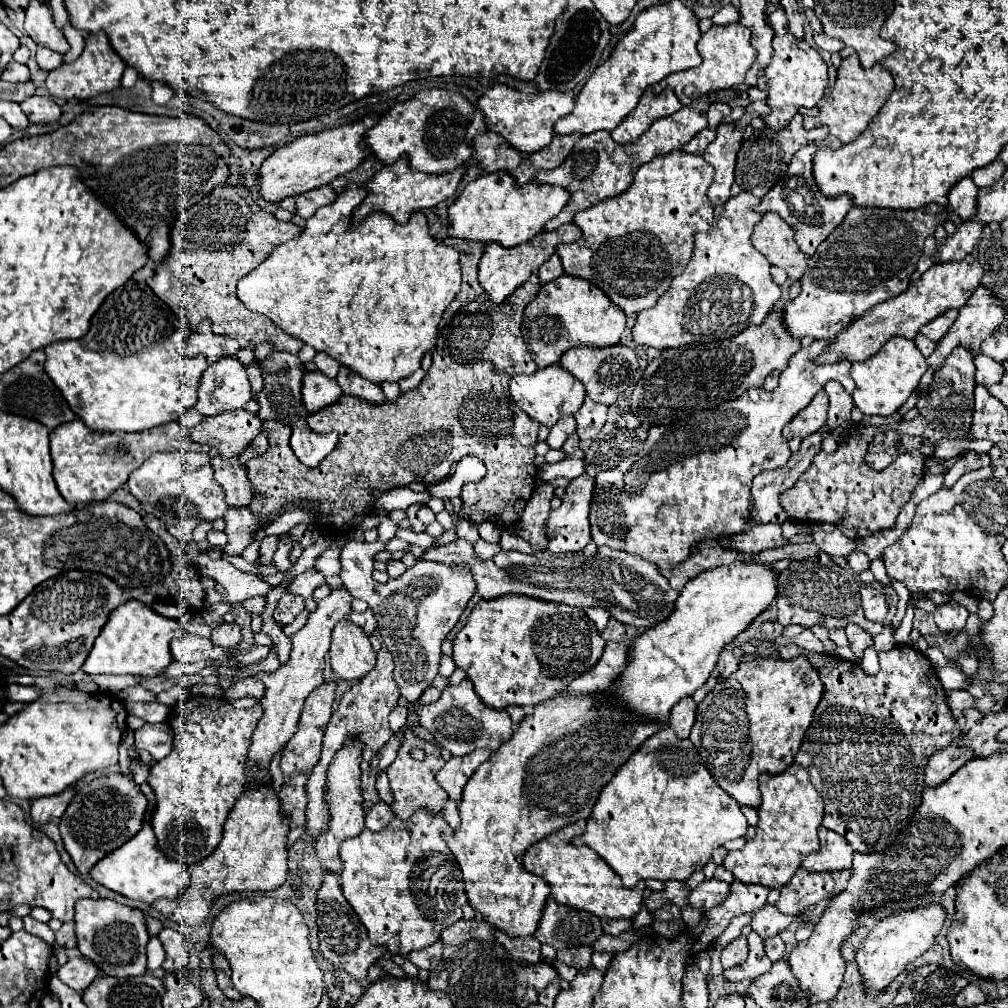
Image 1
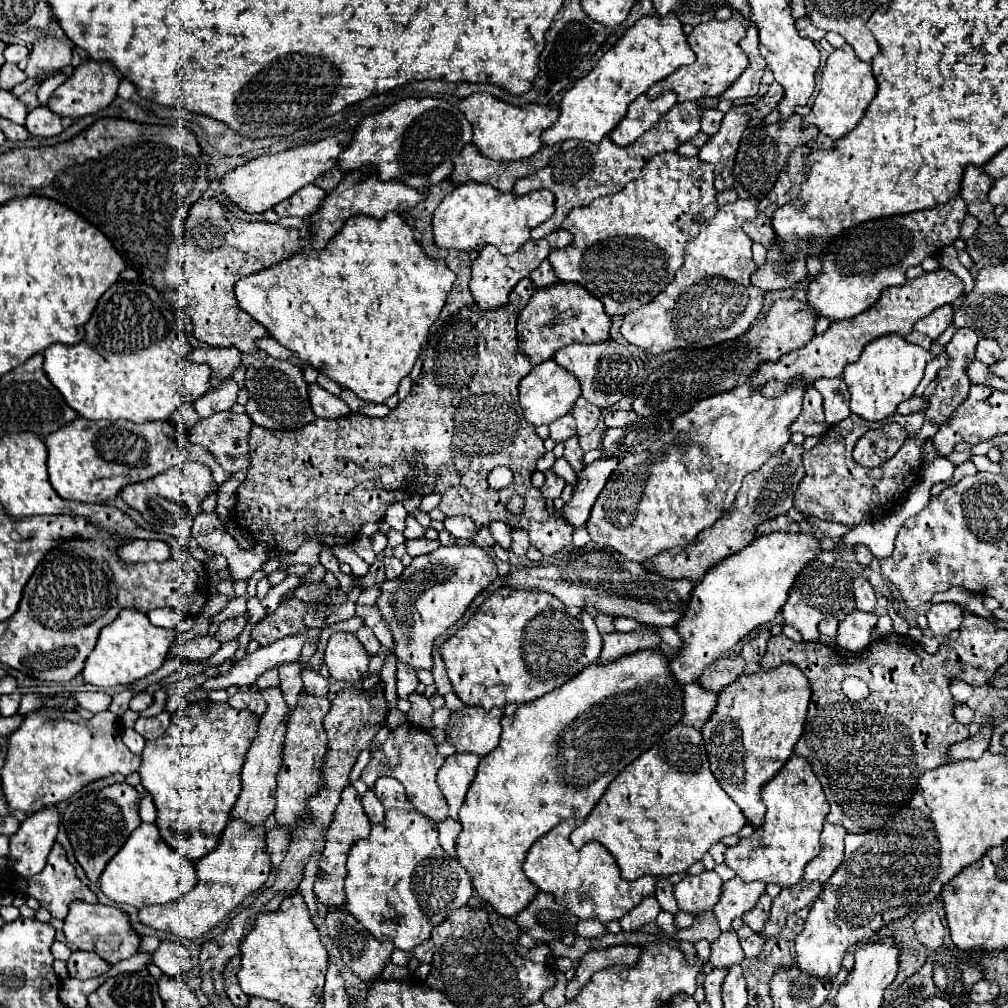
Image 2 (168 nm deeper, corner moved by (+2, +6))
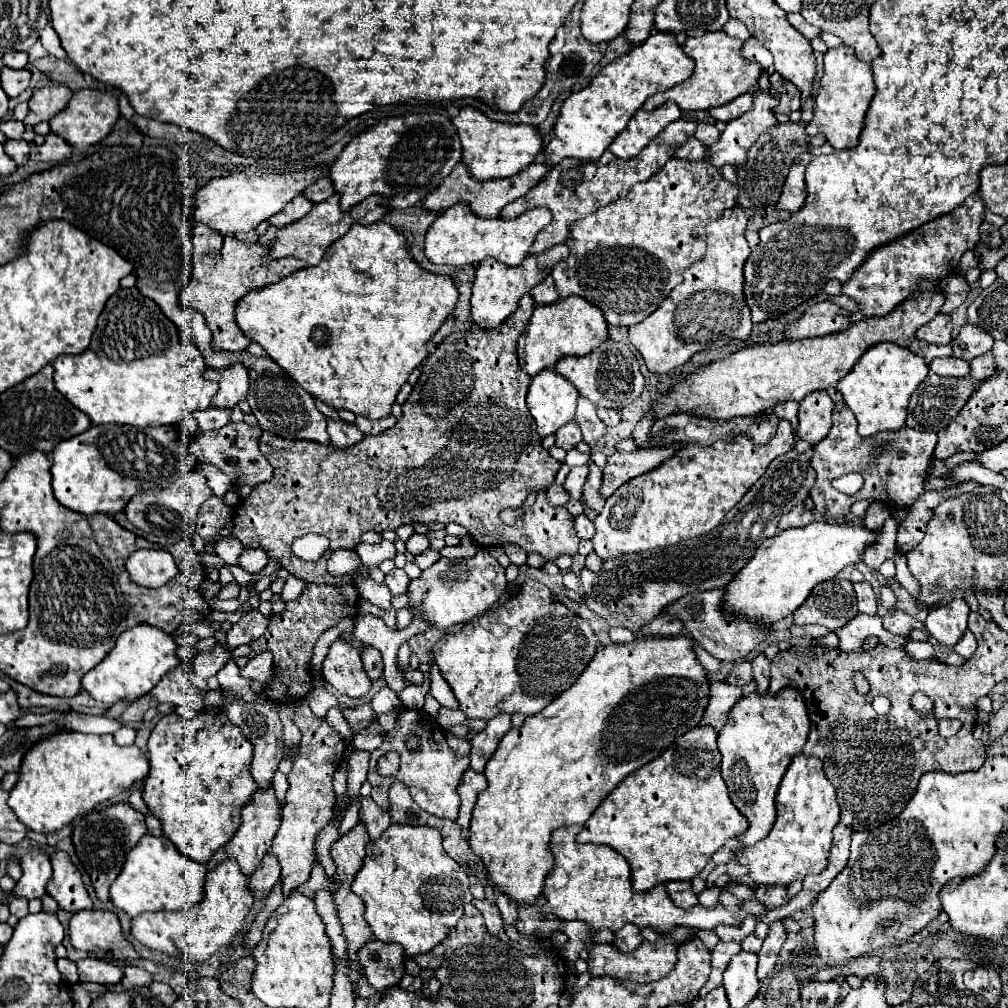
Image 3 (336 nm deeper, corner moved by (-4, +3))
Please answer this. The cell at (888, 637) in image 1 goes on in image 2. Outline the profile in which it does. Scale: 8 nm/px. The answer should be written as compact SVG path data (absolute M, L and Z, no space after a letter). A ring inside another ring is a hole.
M951 587L946 592L936 593L932 599L932 604L940 602L954 602L960 606L968 609L972 613L979 615L991 621L995 616L989 610L985 609L982 603L982 596L980 593L970 592L963 587Z

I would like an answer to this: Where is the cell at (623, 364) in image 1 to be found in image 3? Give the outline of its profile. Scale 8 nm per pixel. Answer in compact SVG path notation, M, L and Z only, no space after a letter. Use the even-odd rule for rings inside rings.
M605 340L591 354L561 358L555 364L555 370L561 376L565 376L569 382L573 382L583 398L589 398L591 402L595 402L595 406L601 406L601 408L615 408L615 410L625 408L635 398L639 398L645 386L645 378L639 370L639 362L633 350L629 346L619 348L619 344L613 340Z

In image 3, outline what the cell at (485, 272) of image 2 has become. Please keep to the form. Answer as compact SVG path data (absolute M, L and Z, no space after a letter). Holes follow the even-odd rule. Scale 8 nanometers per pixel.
M555 244L547 248L543 254L529 254L519 266L503 266L503 262L495 262L493 258L485 258L475 272L473 296L471 296L471 318L479 328L497 328L511 312L515 312L519 300L543 278L551 274L551 268L569 256L567 244Z

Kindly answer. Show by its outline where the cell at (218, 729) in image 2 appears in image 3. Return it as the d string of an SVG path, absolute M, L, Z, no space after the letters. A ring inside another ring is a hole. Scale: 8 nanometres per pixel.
M203 708L193 720L177 712L159 718L147 740L149 776L143 784L147 808L161 820L163 834L191 860L209 862L237 832L241 806L257 790L251 778L251 742L229 722L223 708Z

